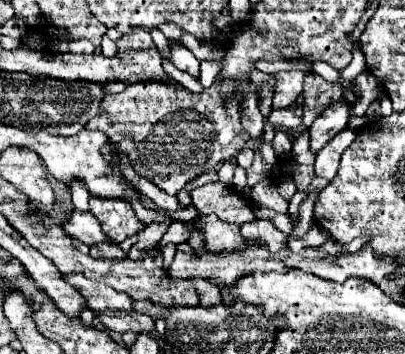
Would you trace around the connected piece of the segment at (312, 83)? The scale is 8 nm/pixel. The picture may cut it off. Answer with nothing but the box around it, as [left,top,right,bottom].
[304,73,342,127]

